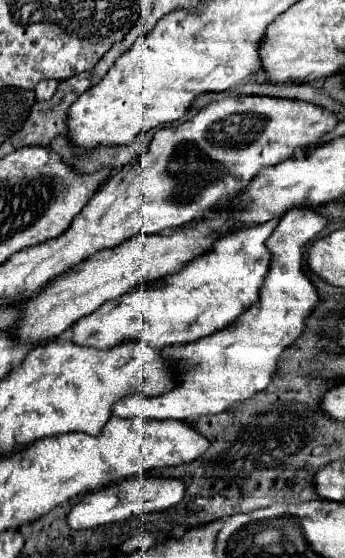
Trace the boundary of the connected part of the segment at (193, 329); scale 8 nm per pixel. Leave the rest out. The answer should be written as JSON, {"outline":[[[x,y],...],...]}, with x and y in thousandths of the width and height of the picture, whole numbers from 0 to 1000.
{"outline":[[[809,391],[733,409],[658,416],[623,434],[617,452],[554,466],[519,491],[414,509],[391,523],[304,541],[287,556],[212,581],[206,613],[310,627],[368,609],[403,609],[467,627],[501,616],[565,613],[652,588],[751,538],[751,516],[780,487],[786,466],[768,430],[786,423],[803,398]]]}

